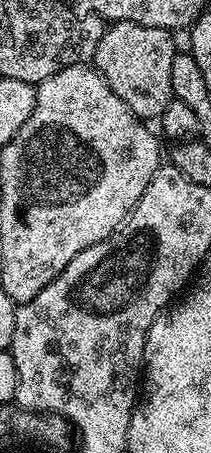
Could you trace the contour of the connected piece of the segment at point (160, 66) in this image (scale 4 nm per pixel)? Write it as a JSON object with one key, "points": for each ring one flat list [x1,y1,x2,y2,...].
{"points":[[117,21,108,24,101,35,101,43,97,43,97,51,93,58,93,64,99,73,113,87,113,95,119,96,123,102,130,107,141,119,157,119,169,107,173,100,171,88,173,82,171,78,171,68,173,59,177,52,177,46,173,38,172,30,161,27,141,27,141,23,125,23]]}

